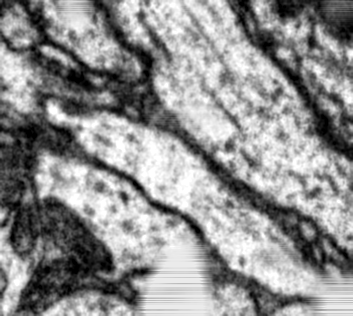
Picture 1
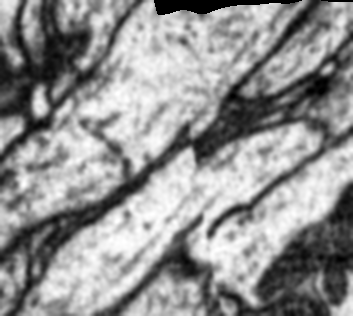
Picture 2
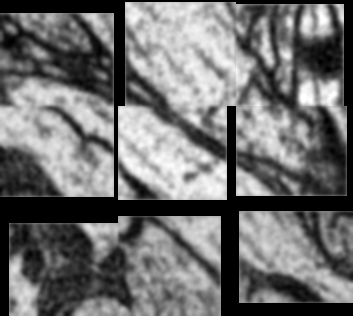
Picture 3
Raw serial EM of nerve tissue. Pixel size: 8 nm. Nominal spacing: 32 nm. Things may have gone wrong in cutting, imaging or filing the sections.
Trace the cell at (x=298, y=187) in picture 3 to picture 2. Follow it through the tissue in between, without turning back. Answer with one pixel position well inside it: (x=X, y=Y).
(x=38, y=238)

